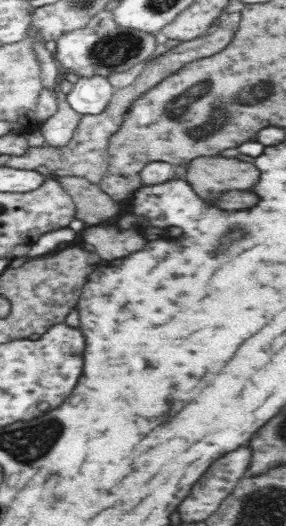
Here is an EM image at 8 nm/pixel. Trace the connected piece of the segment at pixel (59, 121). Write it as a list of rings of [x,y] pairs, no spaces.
[[[57,63],[57,67],[60,69],[60,75],[57,78],[57,85],[54,90],[57,110],[50,119],[40,125],[40,130],[44,135],[46,146],[62,148],[66,147],[72,140],[73,131],[76,131],[83,114],[74,111],[67,102],[67,95],[61,92],[58,83],[65,78],[65,74],[62,72],[59,63]]]

